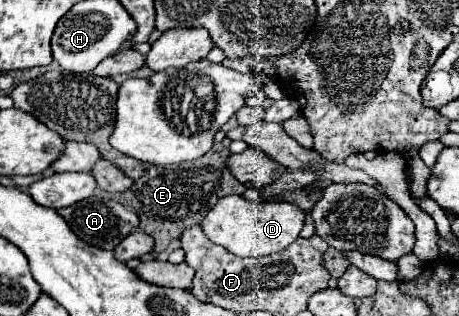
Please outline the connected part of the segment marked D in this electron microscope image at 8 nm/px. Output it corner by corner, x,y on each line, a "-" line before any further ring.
243,196
221,198
201,220
201,230
205,236
239,258
261,258
281,252
297,240
303,226
305,212
301,212
301,208
293,208
293,204
253,204

